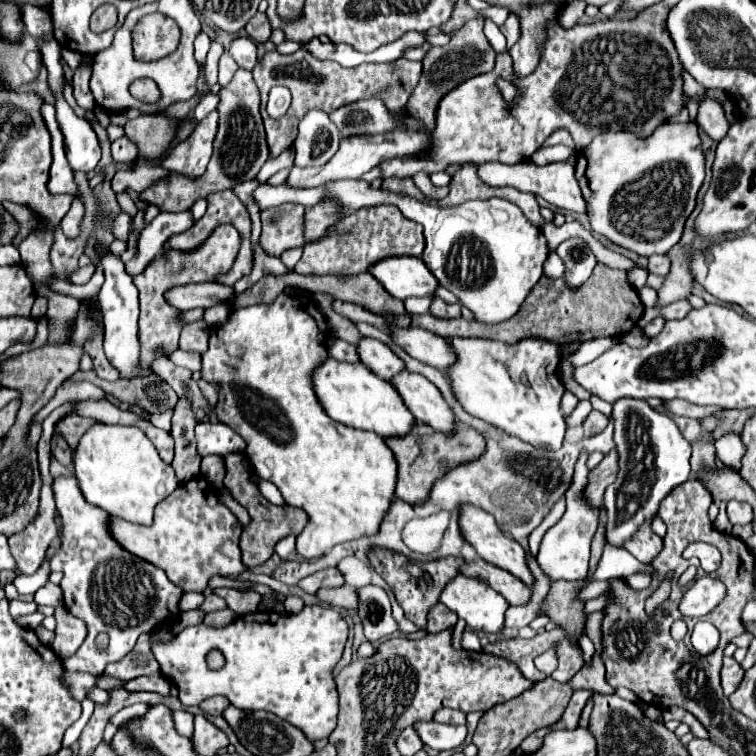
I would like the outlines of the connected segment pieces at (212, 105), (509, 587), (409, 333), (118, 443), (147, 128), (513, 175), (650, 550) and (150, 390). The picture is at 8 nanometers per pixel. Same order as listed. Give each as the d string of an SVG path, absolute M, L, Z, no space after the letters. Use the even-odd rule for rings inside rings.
M207 95L196 106L193 117L199 123L207 114L217 109L219 103L218 95Z
M479 560L475 564L465 562L461 566L461 574L473 576L473 578L489 584L495 592L499 592L509 602L509 606L525 606L531 600L531 588L527 588L513 574L509 574L485 560Z
M393 328L391 338L413 358L445 372L457 362L457 354L451 350L451 344L423 328L405 328L397 330Z
M95 424L79 440L73 462L79 488L87 502L103 508L111 516L121 516L141 526L153 524L155 506L179 486L171 464L161 460L153 442L135 426Z
M163 112L139 116L125 124L125 136L137 144L139 160L159 160L173 142L181 120L165 116Z
M531 160L513 164L513 166L499 164L499 162L487 162L487 164L479 164L479 176L489 186L513 186L517 190L537 194L557 208L567 208L567 210L579 212L579 214L586 213L586 203L575 178L574 166L567 162L551 162L545 166L535 166Z
M643 526L631 540L625 542L625 550L629 550L637 560L641 562L651 562L657 558L657 552L661 552L663 540L653 534L651 526Z
M79 370L73 376L69 376L67 382L93 382L99 388L103 388L107 394L117 398L119 402L131 402L141 406L143 410L157 412L157 410L167 410L177 404L177 394L169 388L167 382L155 382L155 374L143 376L143 378L133 378L133 380L115 380L115 382L105 382L95 378L95 370Z

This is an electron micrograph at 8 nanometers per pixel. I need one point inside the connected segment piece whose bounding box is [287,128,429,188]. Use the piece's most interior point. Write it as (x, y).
(356, 155)

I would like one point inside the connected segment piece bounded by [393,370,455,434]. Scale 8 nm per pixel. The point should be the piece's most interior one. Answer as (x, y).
(422, 397)

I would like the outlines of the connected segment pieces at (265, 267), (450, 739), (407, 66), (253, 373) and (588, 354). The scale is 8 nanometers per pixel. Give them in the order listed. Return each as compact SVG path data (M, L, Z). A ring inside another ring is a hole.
M257 246L257 252L255 252L255 264L253 264L253 270L249 276L243 276L241 280L237 280L237 284L233 286L235 288L235 294L251 288L259 278L267 276L267 274L275 274L275 276L285 276L285 272L289 272L283 262L279 258L273 258L273 256L267 256L265 252L259 250Z
M419 722L415 724L421 740L435 750L455 750L465 746L467 726L445 726L437 722Z
M277 50L267 52L263 60L253 68L253 78L261 92L260 113L265 122L271 156L279 156L283 150L291 148L297 136L297 122L301 120L301 116L305 116L305 112L313 108L329 114L345 104L377 96L385 102L385 106L391 112L397 112L397 110L407 112L407 102L409 102L409 96L413 94L413 88L417 86L417 80L421 78L421 68L423 68L423 62L411 62L405 58L391 64L361 64L355 68L343 68L341 64L333 60L317 60L305 50L297 50L295 54L289 54L289 56L281 56ZM275 84L287 86L293 94L293 104L289 112L279 120L269 118L266 111L267 94L269 94L269 88Z
M279 294L275 298L273 304L265 306L265 304L257 304L257 306L249 306L249 308L241 308L237 312L231 312L227 324L211 330L211 338L209 338L209 350L203 354L203 380L207 382L215 382L219 384L219 402L217 402L217 418L231 426L237 434L241 434L247 442L247 450L245 454L249 456L249 462L255 470L255 474L259 474L263 480L273 482L279 492L283 494L285 502L297 508L303 508L309 514L309 524L305 526L305 530L297 536L297 552L305 558L315 558L315 556L323 556L327 554L335 544L341 542L349 542L349 540L359 540L365 536L373 536L373 532L377 532L377 528L381 528L381 520L385 516L385 512L389 512L389 504L395 498L395 488L397 488L397 460L391 452L391 448L385 444L385 440L373 432L359 432L353 430L349 426L337 424L335 420L331 420L325 410L321 408L315 392L313 392L313 372L315 368L325 362L327 358L327 346L325 346L325 334L329 334L329 322L321 316L321 310L315 306L315 300L299 294L299 296L283 296Z
M597 338L597 340L591 340L591 342L585 342L581 344L581 348L569 358L569 362L573 366L583 366L587 362L593 362L595 358L599 358L603 352L607 352L609 348L613 348L619 340L617 338Z

